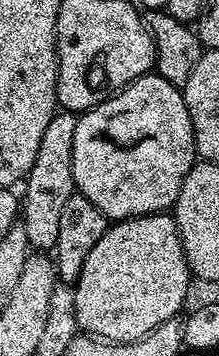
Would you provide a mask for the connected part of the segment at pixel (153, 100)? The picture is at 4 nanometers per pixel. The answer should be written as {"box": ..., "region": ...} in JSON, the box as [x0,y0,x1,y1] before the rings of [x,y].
{"box":[71,71,197,222],"region":[[[152,71],[146,73],[144,77],[139,77],[133,83],[129,83],[123,89],[112,93],[107,100],[102,101],[99,105],[94,105],[87,112],[78,114],[78,118],[77,131],[73,134],[73,167],[71,168],[73,183],[79,194],[85,199],[89,199],[89,203],[93,203],[93,207],[97,207],[97,211],[101,211],[112,222],[117,222],[128,221],[130,217],[140,217],[150,213],[166,213],[174,206],[177,195],[181,191],[181,183],[185,183],[185,175],[189,175],[189,171],[195,166],[197,160],[193,123],[189,119],[189,107],[185,107],[185,99],[180,86],[169,83],[158,73]]]}

